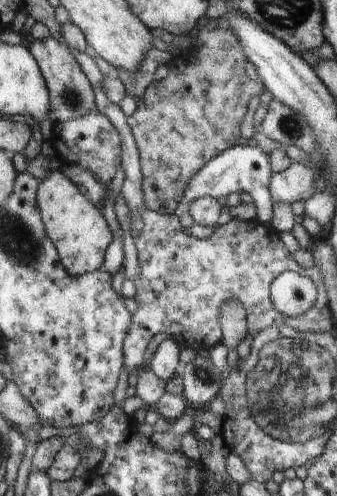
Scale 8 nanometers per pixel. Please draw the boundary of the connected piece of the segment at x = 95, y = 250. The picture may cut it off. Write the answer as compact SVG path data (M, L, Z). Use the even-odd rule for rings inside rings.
M48 172L39 182L38 204L48 238L55 244L63 266L71 275L81 276L99 270L104 264L104 252L110 248L112 232L98 208L62 172Z

